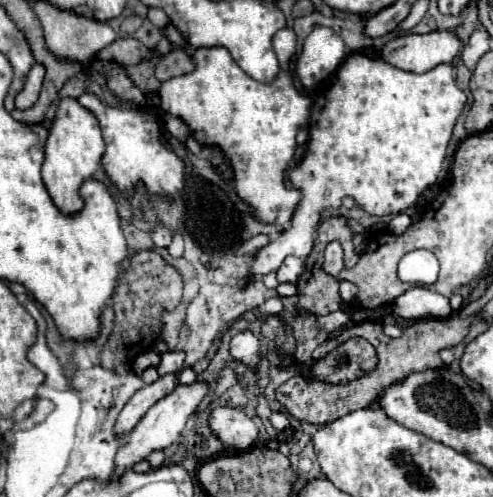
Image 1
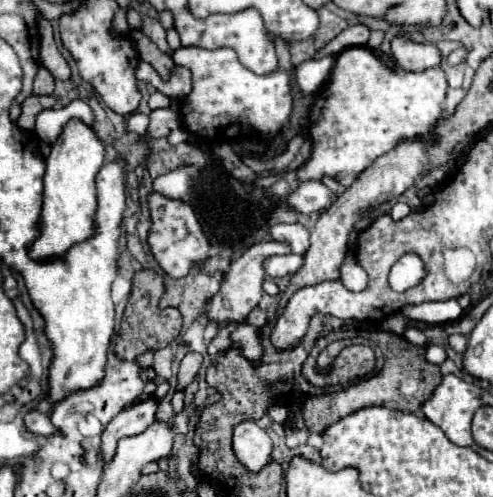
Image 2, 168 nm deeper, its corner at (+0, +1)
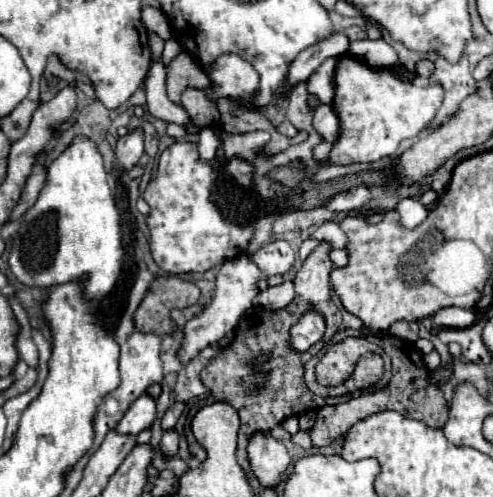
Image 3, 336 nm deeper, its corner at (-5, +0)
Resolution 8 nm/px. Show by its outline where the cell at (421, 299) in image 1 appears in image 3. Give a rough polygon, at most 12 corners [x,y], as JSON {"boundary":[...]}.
{"boundary":[[460,307],[432,317],[436,327],[470,327],[476,313]]}

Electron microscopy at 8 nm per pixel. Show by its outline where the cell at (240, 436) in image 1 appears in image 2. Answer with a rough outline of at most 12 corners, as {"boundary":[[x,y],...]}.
{"boundary":[[253,420],[233,428],[233,452],[251,472],[271,460],[271,438]]}

